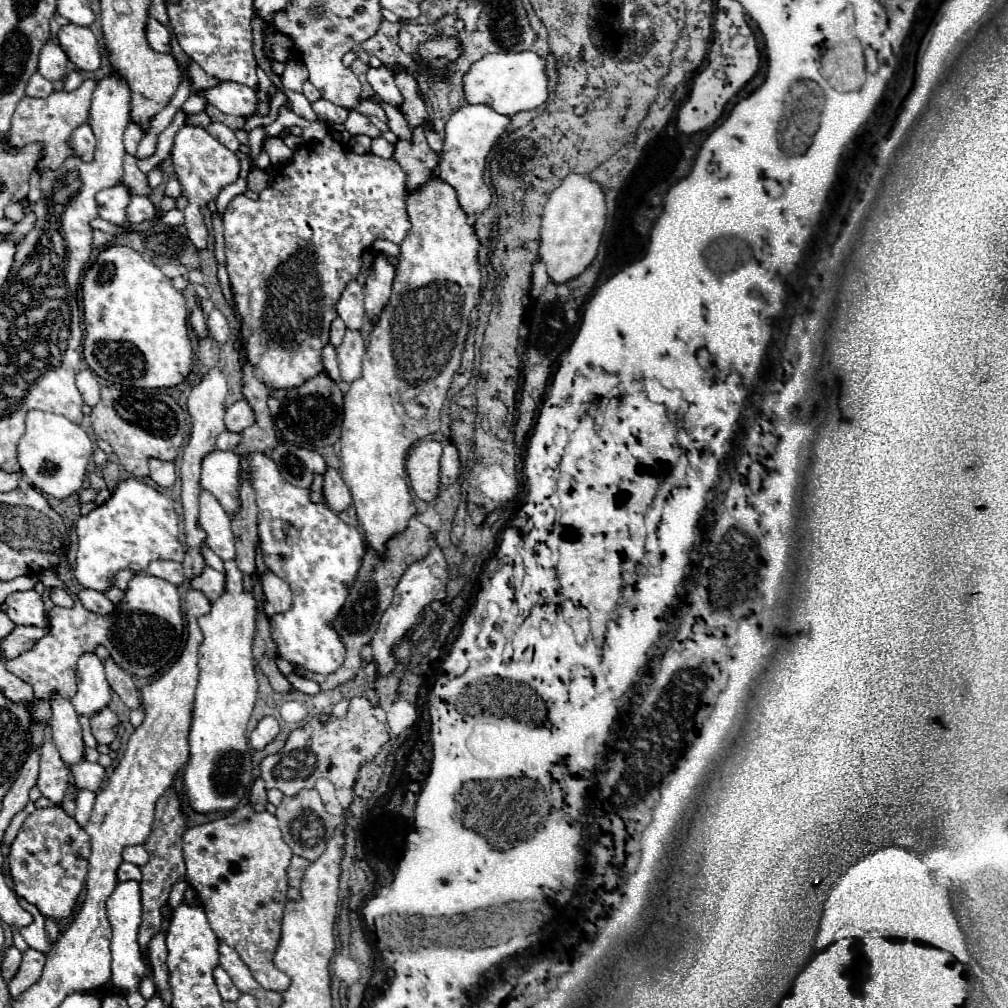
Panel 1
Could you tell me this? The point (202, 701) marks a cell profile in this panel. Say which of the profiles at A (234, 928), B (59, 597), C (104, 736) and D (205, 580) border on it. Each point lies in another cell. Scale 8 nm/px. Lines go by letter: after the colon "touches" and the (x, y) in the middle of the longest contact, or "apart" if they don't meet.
A: touches (235, 808)
B: apart
C: apart
D: touches (224, 588)

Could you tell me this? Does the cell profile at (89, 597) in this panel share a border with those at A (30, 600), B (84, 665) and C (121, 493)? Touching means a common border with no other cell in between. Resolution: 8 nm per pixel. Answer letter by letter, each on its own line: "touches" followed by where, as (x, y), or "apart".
A: apart
B: apart
C: touches (93, 589)

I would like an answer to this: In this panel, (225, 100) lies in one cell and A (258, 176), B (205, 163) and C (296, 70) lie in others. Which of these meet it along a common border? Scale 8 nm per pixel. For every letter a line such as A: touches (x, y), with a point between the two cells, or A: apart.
A: apart
B: apart
C: apart

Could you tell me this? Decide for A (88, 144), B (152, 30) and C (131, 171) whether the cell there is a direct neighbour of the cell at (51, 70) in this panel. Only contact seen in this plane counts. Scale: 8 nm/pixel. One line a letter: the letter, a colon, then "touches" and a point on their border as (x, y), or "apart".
A: apart
B: apart
C: apart

